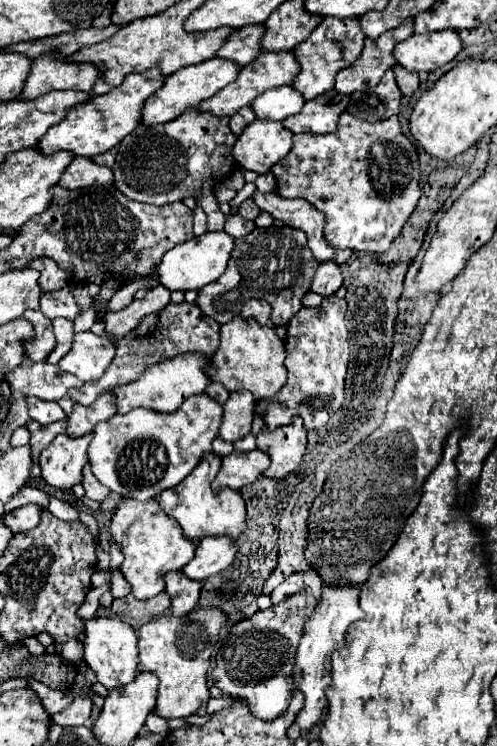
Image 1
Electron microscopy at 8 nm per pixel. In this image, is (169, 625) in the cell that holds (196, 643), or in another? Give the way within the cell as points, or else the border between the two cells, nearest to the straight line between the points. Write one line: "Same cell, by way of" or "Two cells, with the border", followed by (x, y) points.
Same cell, by way of (180, 632)

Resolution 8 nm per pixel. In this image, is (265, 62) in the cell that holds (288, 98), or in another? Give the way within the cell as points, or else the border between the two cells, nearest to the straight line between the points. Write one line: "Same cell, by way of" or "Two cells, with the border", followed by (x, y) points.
Two cells, with the border (250, 106), (251, 102), (255, 98), (257, 98), (257, 96), (263, 95), (263, 92), (271, 91), (272, 89), (283, 87), (284, 85), (291, 85)

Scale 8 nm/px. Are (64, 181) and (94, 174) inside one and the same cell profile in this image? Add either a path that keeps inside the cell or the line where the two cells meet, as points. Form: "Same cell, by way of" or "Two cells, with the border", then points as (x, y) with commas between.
Same cell, by way of (72, 183)

